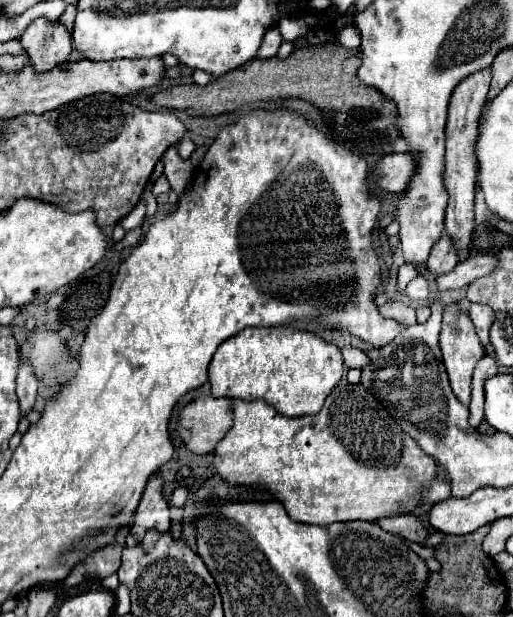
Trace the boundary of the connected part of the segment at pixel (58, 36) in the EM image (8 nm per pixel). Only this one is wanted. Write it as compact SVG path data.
M39 17L31 21L19 41L39 71L47 71L63 61L69 61L73 51L71 33L59 19L51 21L47 17Z

